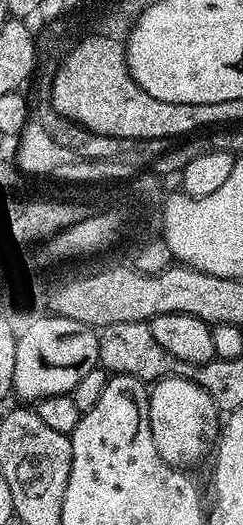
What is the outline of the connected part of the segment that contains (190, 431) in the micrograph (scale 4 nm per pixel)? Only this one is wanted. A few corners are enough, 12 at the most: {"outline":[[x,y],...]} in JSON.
{"outline":[[182,375],[153,383],[149,424],[161,458],[184,470],[207,457],[222,423]]}

